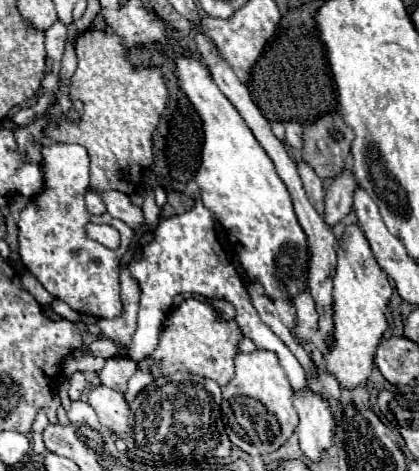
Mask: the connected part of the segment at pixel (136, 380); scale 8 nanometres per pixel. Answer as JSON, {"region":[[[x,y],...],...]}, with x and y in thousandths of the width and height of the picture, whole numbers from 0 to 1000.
{"region":[[[348,777],[329,781],[329,786],[325,786],[325,794],[305,807],[305,824],[301,824],[296,849],[310,858],[310,854],[325,845],[325,837],[329,837],[344,820],[353,820],[372,798],[377,798],[377,790],[372,790],[368,781],[348,781]]]}

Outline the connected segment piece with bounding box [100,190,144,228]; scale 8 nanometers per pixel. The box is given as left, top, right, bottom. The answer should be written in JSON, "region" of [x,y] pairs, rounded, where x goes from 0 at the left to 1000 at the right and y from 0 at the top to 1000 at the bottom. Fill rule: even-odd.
{"region":[[[248,403],[248,408],[239,408],[239,416],[243,416],[243,429],[253,437],[253,450],[267,463],[282,463],[282,467],[301,471],[310,484],[329,484],[344,471],[339,446],[329,437],[320,437],[296,408]]]}

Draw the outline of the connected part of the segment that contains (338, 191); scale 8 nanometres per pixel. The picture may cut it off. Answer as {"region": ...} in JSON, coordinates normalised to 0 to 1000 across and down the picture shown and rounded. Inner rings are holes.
{"region":[[[821,361],[807,369],[773,416],[773,471],[797,484],[811,467],[821,467],[840,446],[840,408],[850,399],[850,378],[840,365]]]}

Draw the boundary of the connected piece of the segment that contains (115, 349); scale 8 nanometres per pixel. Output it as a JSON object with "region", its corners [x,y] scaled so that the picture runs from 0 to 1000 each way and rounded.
{"region":[[[224,722],[210,730],[210,743],[229,756],[243,756],[243,760],[265,760],[270,754],[286,752],[286,730],[270,726],[267,722]]]}

